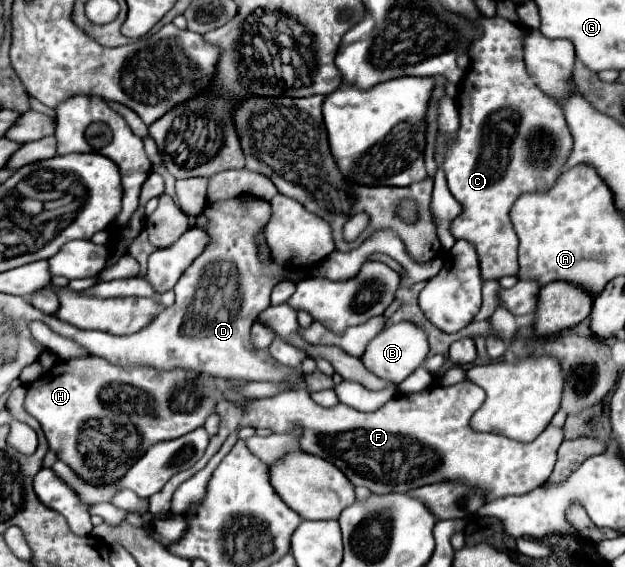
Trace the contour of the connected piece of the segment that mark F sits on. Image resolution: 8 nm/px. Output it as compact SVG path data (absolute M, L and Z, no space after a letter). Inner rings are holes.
M467 381L457 383L457 387L429 387L421 393L399 395L373 413L359 413L343 403L325 409L309 397L309 391L283 391L267 399L249 399L245 405L237 405L223 397L213 411L221 417L219 431L211 437L205 455L195 467L173 475L161 493L149 499L149 511L155 515L169 513L171 495L177 485L203 469L213 453L219 451L227 435L237 427L265 427L273 433L301 429L303 435L299 443L305 453L329 459L329 463L337 465L355 487L363 485L375 495L403 493L441 481L461 481L463 485L481 491L485 503L489 503L499 497L521 495L545 483L555 467L557 449L563 443L563 429L549 425L533 443L475 433L469 427L469 417L483 401L485 391Z

